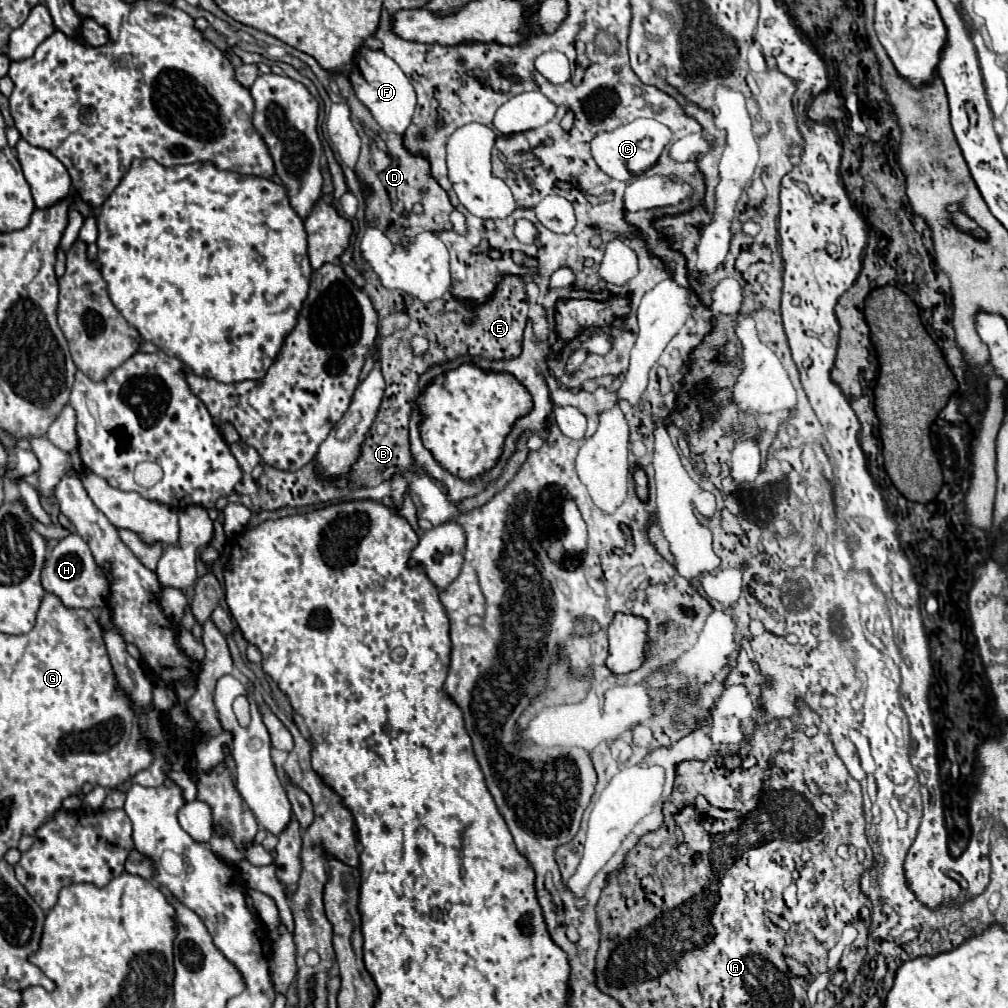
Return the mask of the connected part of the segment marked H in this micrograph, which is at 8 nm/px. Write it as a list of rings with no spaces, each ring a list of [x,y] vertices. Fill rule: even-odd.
[[[70,534],[66,538],[62,538],[46,556],[46,564],[42,566],[42,586],[46,592],[58,596],[62,600],[62,604],[66,604],[66,608],[94,608],[94,606],[104,606],[104,596],[108,596],[108,564],[104,568],[98,568],[92,552],[88,548],[88,544],[78,536],[78,534]]]

